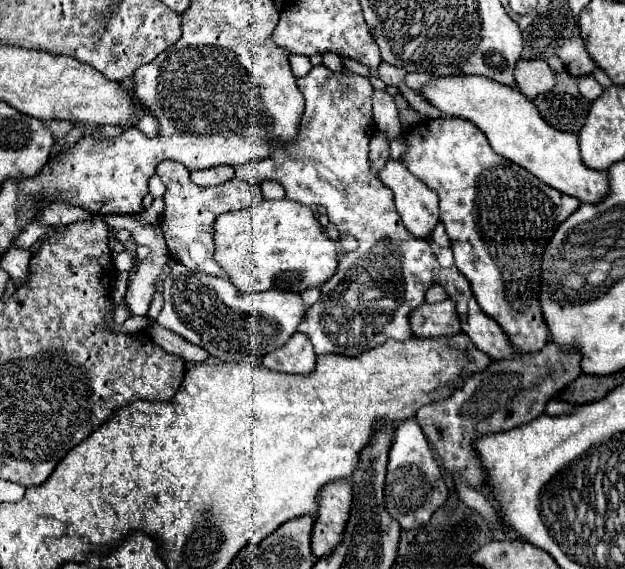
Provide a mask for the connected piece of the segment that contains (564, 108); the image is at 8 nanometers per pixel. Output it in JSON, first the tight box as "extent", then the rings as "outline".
{"extent":[534,70,590,132],"outline":[[[566,70],[556,72],[556,84],[550,92],[534,100],[540,116],[556,130],[578,132],[586,120],[590,102],[578,92],[578,80]]]}

